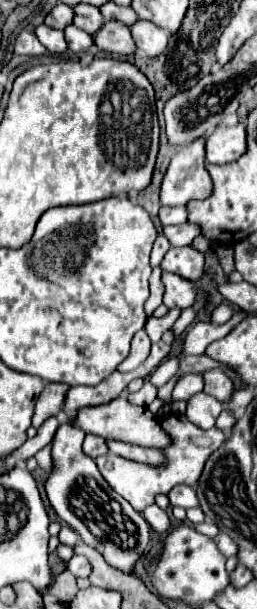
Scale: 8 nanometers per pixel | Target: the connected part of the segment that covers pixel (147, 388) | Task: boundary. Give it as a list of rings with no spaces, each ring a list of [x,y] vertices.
[[[146,382],[138,392],[128,392],[126,398],[128,398],[128,402],[132,402],[136,406],[150,406],[152,400],[156,398],[156,394],[158,394],[158,390],[150,382]]]

